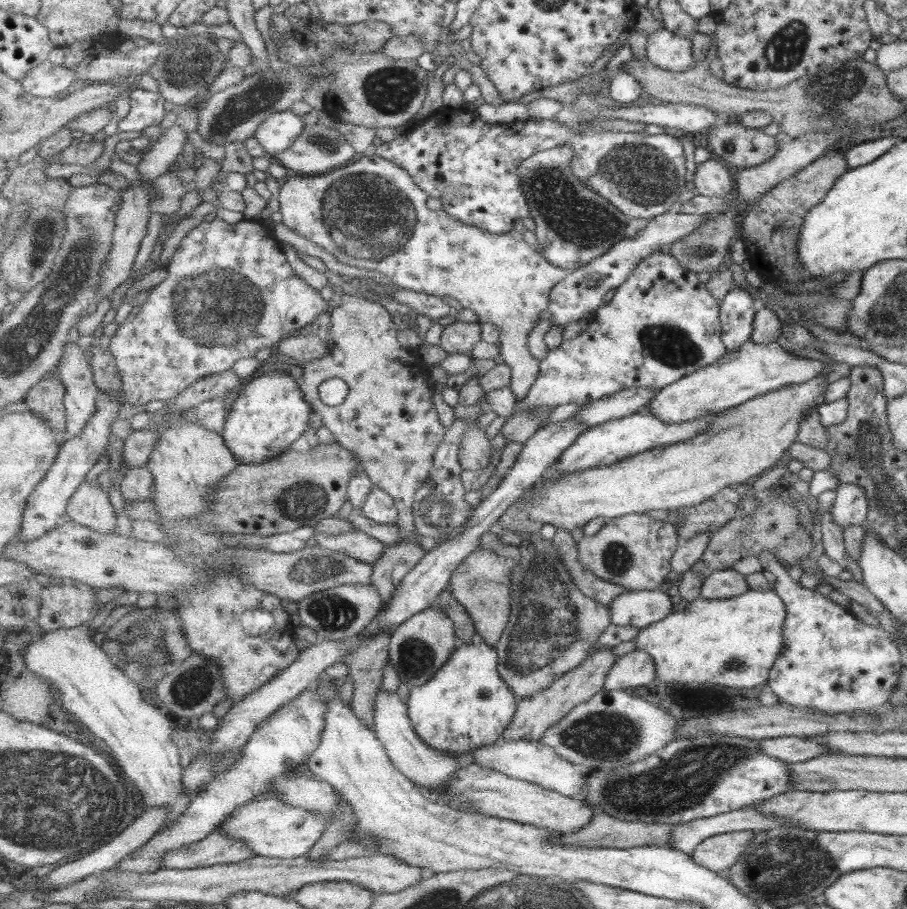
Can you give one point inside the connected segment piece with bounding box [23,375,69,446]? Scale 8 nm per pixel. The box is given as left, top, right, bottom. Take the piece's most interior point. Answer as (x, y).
(47, 398)

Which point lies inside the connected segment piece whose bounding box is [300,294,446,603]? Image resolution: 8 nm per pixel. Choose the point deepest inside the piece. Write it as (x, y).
(389, 420)

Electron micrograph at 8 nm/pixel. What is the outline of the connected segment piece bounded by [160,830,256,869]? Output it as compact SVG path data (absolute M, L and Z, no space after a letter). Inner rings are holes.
M217 830L200 842L162 856L160 863L161 869L193 869L241 862L254 856L255 852L243 842L229 840Z

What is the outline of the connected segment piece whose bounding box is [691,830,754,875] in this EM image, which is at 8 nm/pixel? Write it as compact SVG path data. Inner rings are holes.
M745 830L715 834L697 844L691 856L701 867L722 875L744 853L753 834Z

